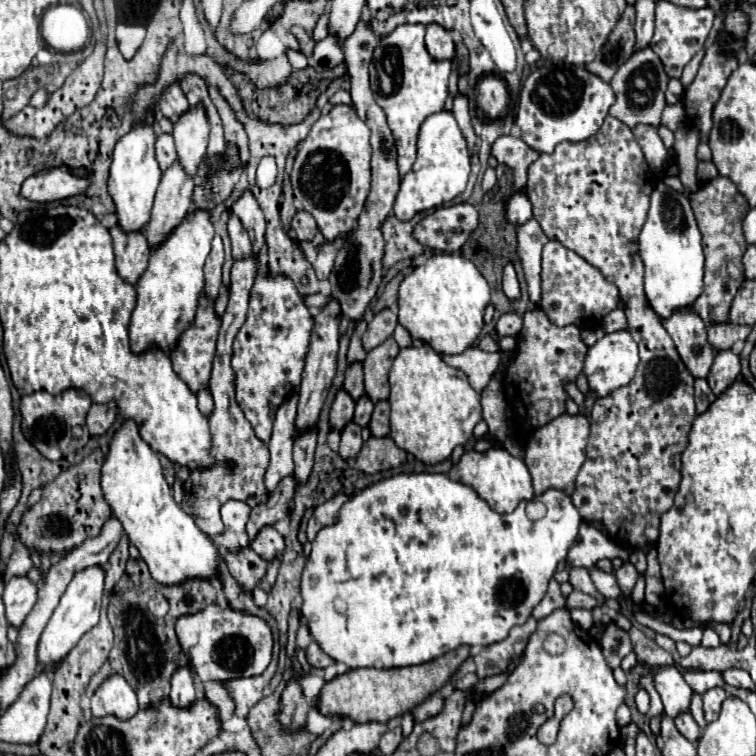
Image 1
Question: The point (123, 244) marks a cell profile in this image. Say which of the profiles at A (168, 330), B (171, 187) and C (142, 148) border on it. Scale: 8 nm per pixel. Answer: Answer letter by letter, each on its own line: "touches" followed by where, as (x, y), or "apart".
A: touches (145, 268)
B: touches (146, 239)
C: touches (128, 229)

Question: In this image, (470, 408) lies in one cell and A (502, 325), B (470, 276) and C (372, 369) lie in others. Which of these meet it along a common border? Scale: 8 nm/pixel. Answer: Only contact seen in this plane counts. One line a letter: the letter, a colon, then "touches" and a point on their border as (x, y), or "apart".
A: apart
B: touches (431, 347)
C: touches (389, 372)

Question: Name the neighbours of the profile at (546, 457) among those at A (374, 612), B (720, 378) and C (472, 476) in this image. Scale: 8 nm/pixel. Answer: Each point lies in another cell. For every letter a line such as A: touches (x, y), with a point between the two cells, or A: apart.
A: touches (554, 489)
B: apart
C: touches (530, 476)

